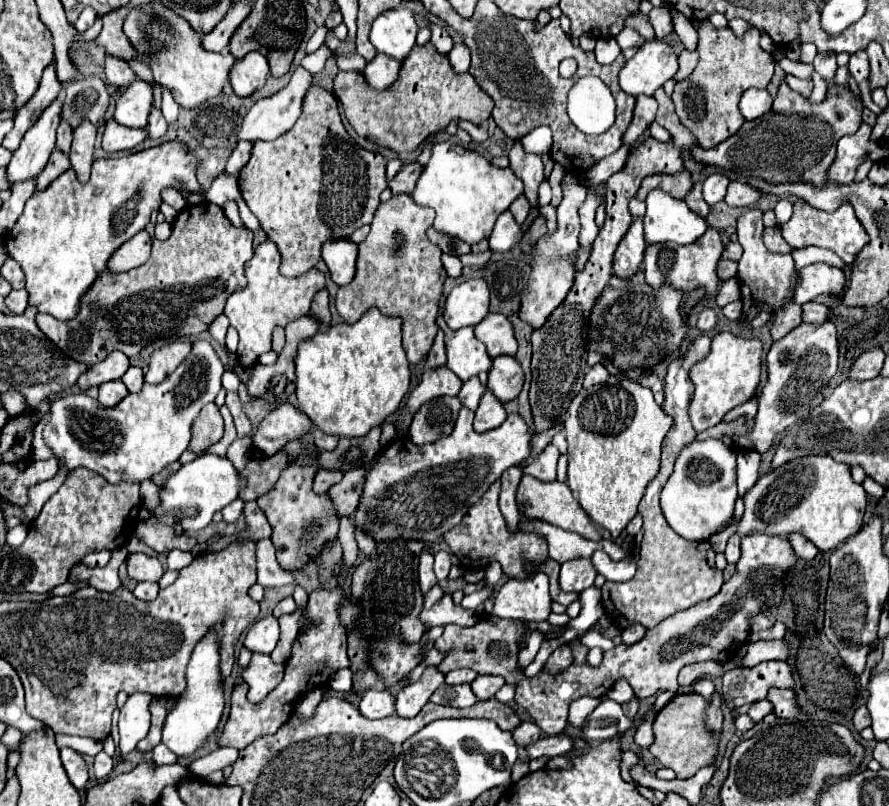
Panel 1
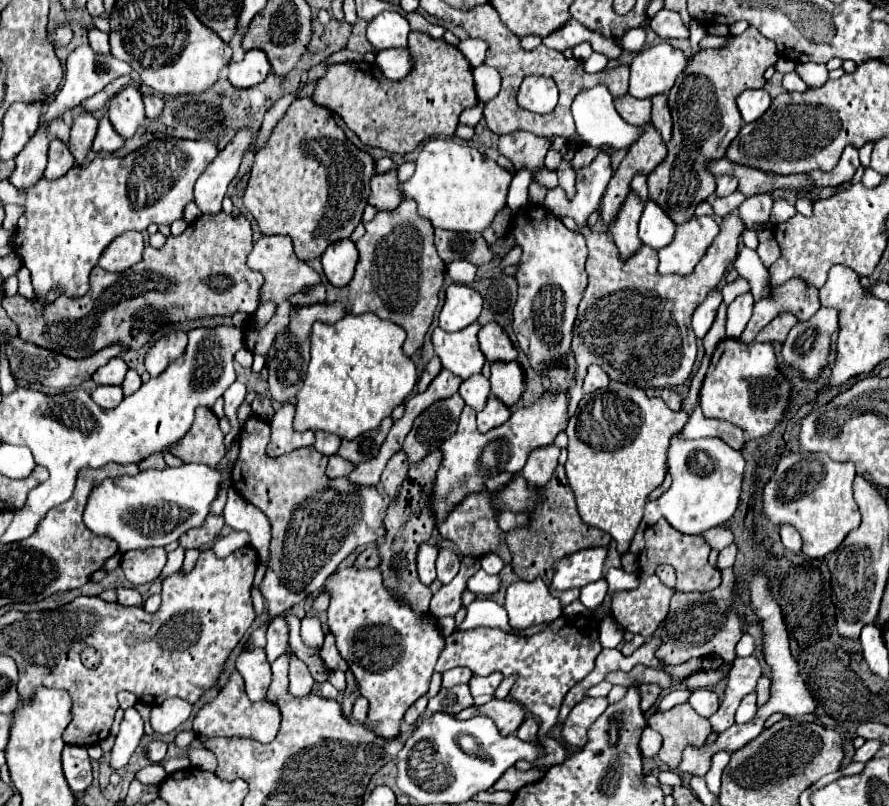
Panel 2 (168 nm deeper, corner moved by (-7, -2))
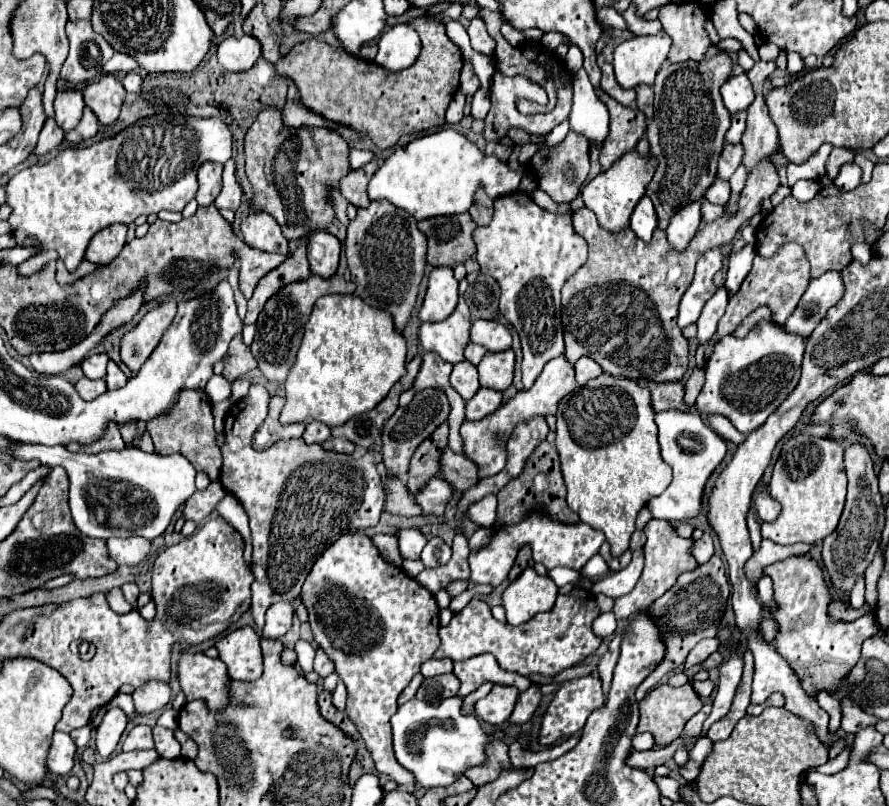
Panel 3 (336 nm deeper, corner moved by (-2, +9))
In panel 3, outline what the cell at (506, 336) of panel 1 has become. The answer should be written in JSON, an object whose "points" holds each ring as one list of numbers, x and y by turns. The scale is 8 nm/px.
{"points":[[477,319,471,327,471,341,477,345,483,345,491,353,499,353,511,347,511,333,507,331,505,325,497,321]]}

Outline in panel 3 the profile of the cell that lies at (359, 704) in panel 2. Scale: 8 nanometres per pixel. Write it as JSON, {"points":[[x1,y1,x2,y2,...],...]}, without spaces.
{"points":[[337,681,337,687,333,689,333,705,343,711,345,709,345,703,347,703,347,689,345,689,345,683,343,681]]}

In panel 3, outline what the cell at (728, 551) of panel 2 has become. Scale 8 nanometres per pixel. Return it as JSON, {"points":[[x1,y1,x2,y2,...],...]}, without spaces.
{"points":[[705,533,699,541,695,541,693,545,693,555,699,563,707,563,707,559,711,559,715,555,715,545,713,545,713,537,709,533]]}

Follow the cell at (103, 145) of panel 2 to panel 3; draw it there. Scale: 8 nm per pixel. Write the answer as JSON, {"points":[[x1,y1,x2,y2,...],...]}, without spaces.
{"points":[[85,107,79,125,77,125,73,131,69,131,69,133,65,135,65,139,71,141,71,143,79,143,79,141,85,141,85,139,95,137,97,131,99,131,99,123,97,123,97,119,95,119,95,113,93,113,89,107]]}

